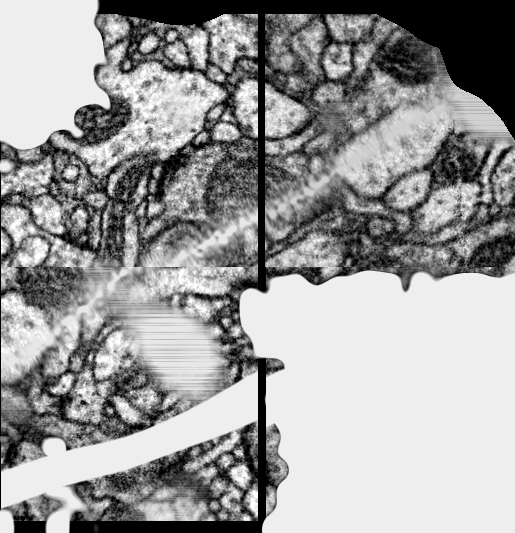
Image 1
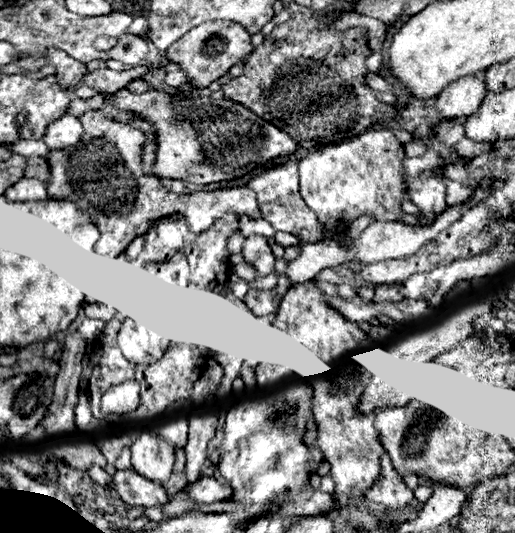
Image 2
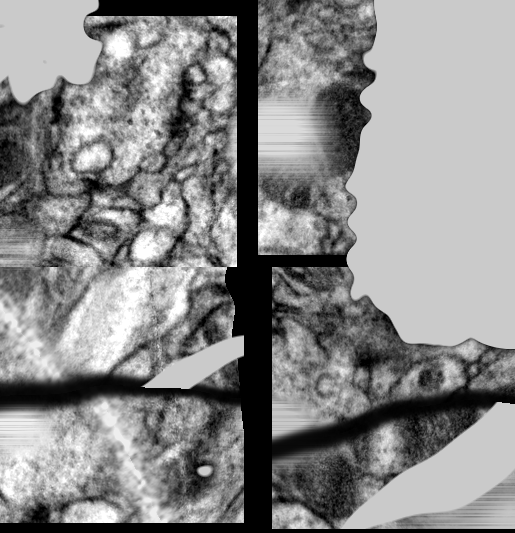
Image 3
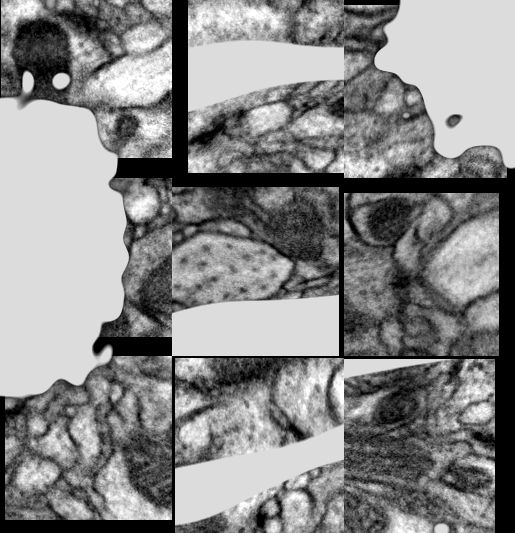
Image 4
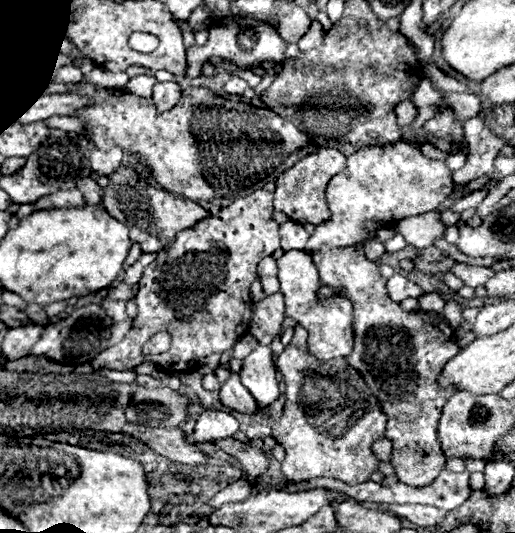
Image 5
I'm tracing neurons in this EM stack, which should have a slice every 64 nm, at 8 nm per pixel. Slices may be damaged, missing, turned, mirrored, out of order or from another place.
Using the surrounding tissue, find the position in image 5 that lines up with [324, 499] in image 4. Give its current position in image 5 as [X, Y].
[321, 260]

